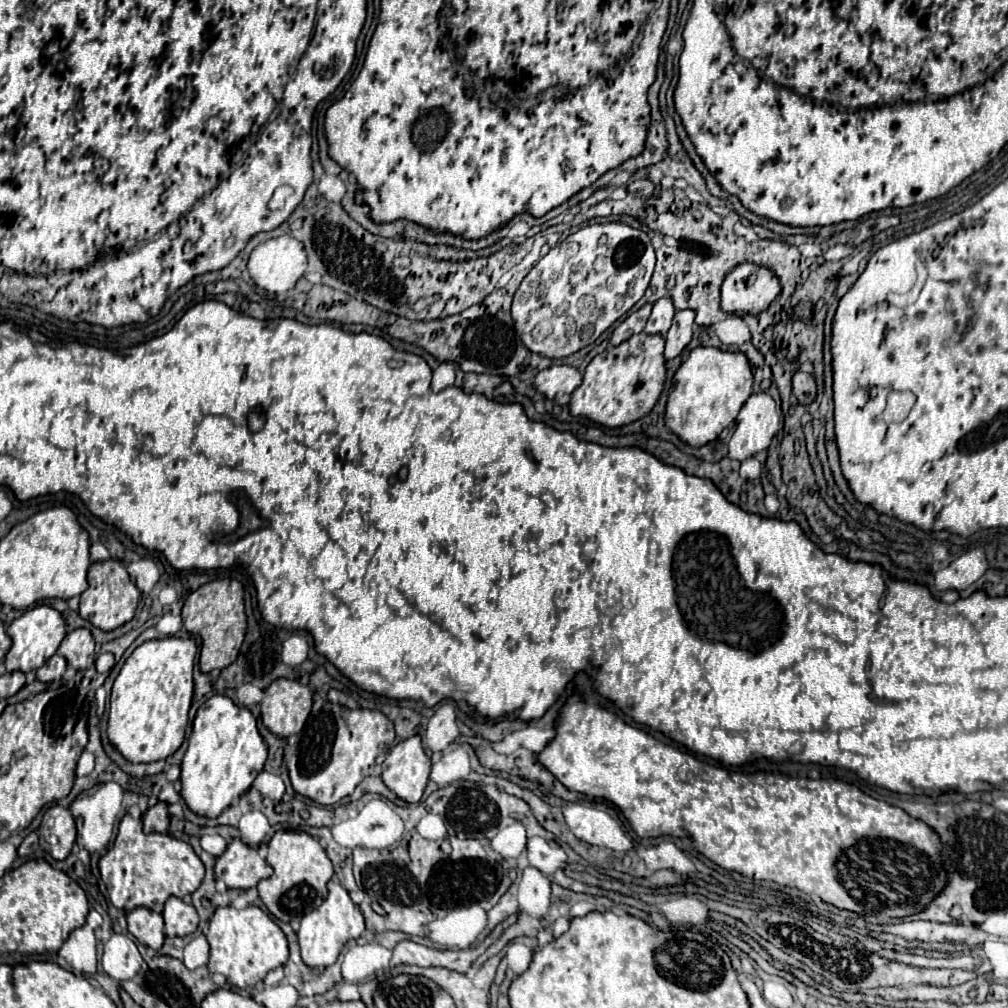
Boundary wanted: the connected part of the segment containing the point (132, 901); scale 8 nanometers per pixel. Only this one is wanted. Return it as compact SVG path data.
M129 814L119 822L115 844L99 860L99 870L111 904L125 912L131 912L137 906L163 912L163 904L169 896L183 898L185 894L193 894L205 874L203 862L187 842L169 834L145 834L141 820L135 820Z

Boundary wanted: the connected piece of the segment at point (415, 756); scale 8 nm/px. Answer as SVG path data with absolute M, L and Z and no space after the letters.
M411 736L393 746L383 762L383 784L397 794L397 798L415 804L421 800L429 780L431 760L427 758L421 738Z

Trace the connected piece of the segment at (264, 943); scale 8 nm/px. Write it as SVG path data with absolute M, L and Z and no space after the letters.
M233 906L217 908L209 924L207 942L211 946L211 956L207 964L209 972L225 976L227 982L235 984L241 990L257 986L261 980L265 980L267 972L283 966L289 958L285 934L269 918L269 914L265 914L257 906L247 906L243 910L237 910Z

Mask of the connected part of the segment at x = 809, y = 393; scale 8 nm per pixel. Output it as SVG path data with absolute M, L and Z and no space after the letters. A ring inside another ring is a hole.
M795 372L793 376L793 394L795 398L799 400L799 404L807 406L815 400L815 394L817 394L817 386L815 386L815 378L811 374L805 374L805 372Z

